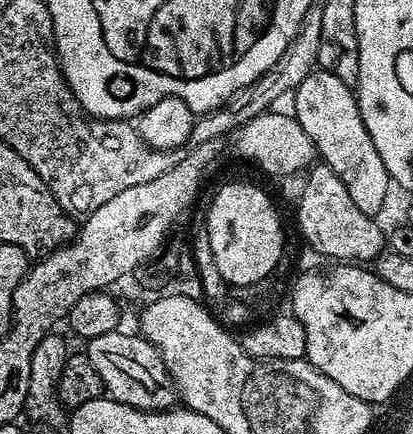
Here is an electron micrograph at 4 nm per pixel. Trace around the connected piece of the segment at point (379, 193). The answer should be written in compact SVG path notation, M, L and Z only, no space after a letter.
M355 91L344 92L344 96L340 96L340 104L328 104L328 124L324 124L324 140L320 140L320 147L316 151L319 159L328 164L330 170L338 174L338 178L342 178L342 186L346 186L354 206L358 206L362 214L376 218L388 200L390 177L374 142L368 144L370 134L364 136L365 130L366 122L362 122L360 103L356 101Z

